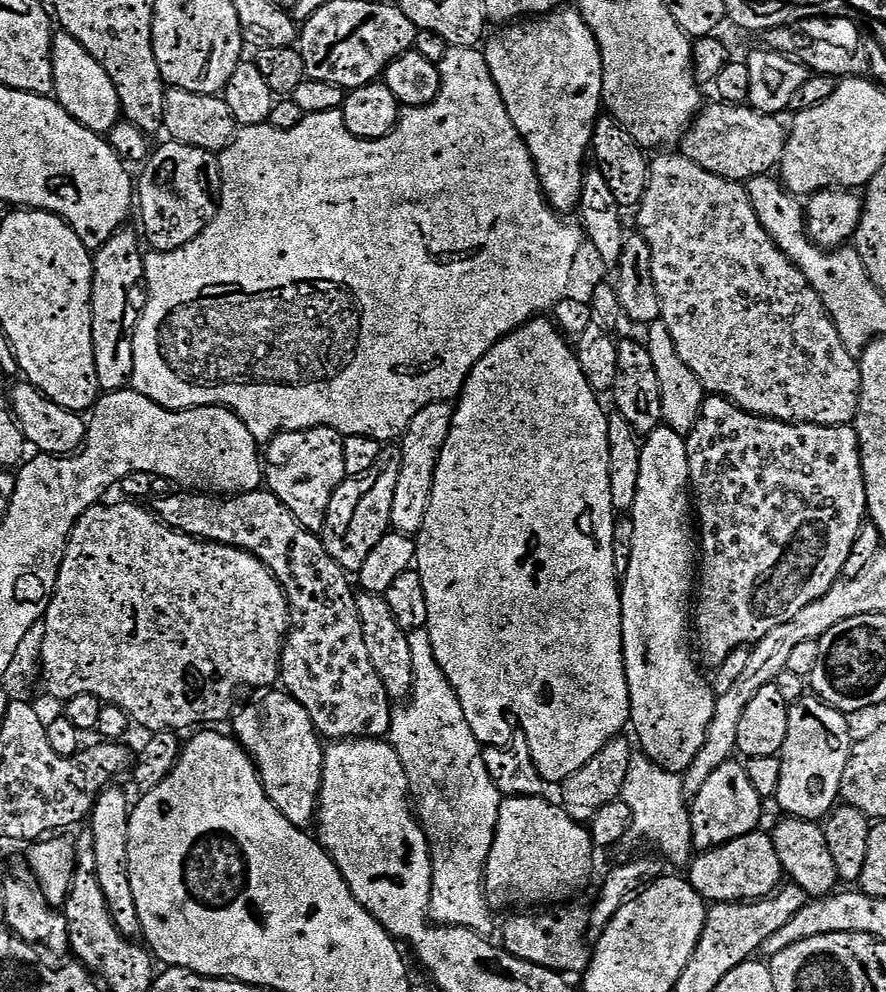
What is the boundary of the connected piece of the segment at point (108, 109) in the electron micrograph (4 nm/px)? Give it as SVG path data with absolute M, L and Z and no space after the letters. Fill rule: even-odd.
M57 31L52 38L52 83L51 95L86 130L108 134L122 120L118 90L110 82L110 74L102 70L100 63L88 53L86 46L78 42L69 32Z

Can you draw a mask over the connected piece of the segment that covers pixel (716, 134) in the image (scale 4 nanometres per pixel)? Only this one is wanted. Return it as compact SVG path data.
M721 104L701 107L690 127L683 133L683 155L688 156L702 170L718 174L718 178L747 182L767 176L779 165L788 141L788 128L779 115L767 116L755 112L748 104Z

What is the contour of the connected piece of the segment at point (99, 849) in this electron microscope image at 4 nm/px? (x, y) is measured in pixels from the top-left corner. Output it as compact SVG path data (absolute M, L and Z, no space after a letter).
M116 787L101 792L92 807L90 831L94 842L94 866L98 874L98 886L102 886L102 894L110 910L110 918L114 918L114 926L118 926L127 940L136 942L143 937L144 919L138 914L136 888L130 886L130 818L134 812L130 800L128 804L127 794Z

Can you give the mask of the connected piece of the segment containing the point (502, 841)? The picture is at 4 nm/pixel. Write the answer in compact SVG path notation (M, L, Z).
M543 795L539 796L509 796L501 799L500 813L498 814L498 822L496 823L496 837L494 842L490 846L490 854L488 855L488 861L484 867L484 895L488 898L488 903L493 909L499 910L499 908L512 908L508 910L516 910L521 904L521 909L524 910L536 910L541 906L560 906L571 898L575 892L580 892L588 884L588 879L592 876L592 855L594 855L594 849L592 847L592 834L591 831L583 823L575 821L574 818L561 807L559 803L544 800Z

